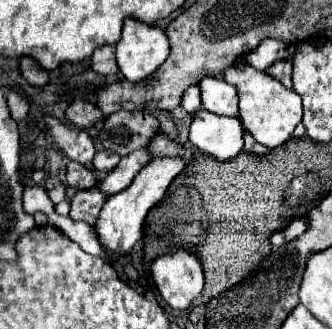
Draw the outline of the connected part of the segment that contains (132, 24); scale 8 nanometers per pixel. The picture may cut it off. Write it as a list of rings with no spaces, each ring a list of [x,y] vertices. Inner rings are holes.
[[[127,19],[123,25],[123,35],[115,45],[115,49],[117,49],[117,65],[121,75],[127,81],[143,81],[153,71],[157,71],[169,57],[169,39],[159,27],[147,27],[137,19]]]

